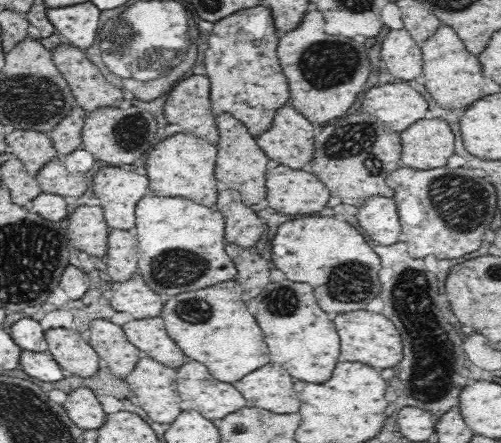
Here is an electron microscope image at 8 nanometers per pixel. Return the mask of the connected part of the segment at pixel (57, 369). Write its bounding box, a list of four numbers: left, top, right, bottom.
[19,350,66,382]

